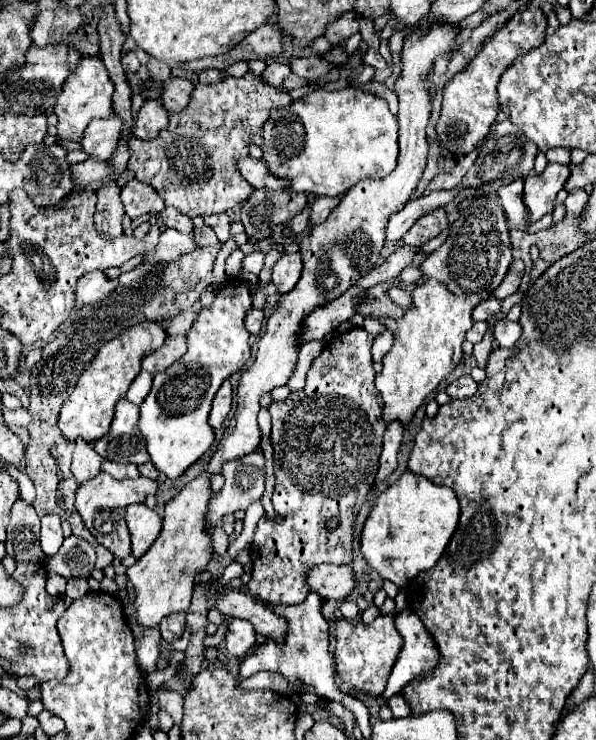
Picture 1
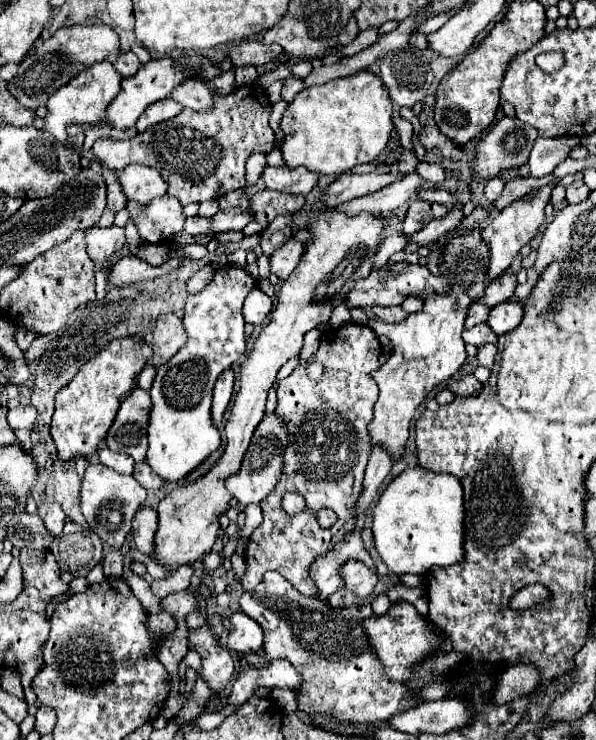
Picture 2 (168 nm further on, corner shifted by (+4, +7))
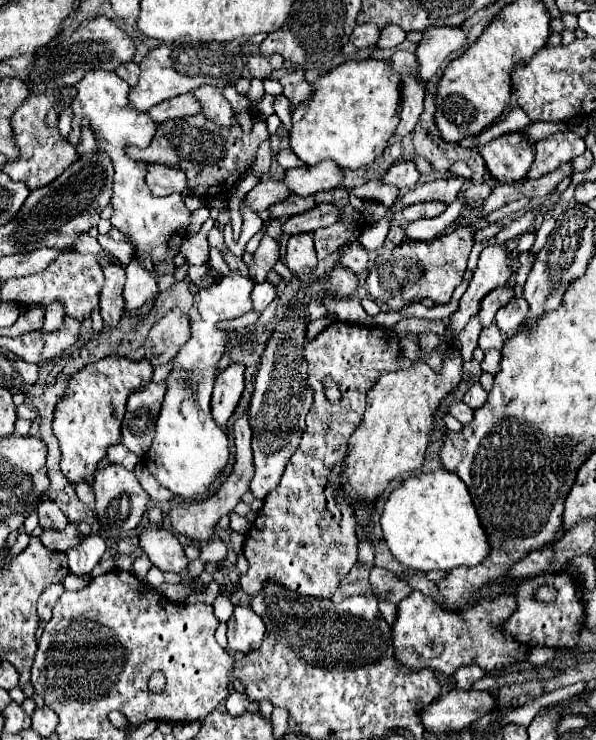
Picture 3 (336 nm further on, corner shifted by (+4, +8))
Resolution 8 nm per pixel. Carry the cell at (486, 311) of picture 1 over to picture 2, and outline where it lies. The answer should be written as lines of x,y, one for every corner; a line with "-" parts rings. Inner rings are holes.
472,302
470,310
468,310
468,318
466,318
466,328
472,328
480,322
486,322
488,320
488,314
490,314
490,306
482,304
482,302

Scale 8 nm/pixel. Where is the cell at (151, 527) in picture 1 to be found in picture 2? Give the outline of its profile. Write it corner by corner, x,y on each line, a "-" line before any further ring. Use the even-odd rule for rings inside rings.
138,508
132,520
134,544
142,554
152,554
152,542
158,528
158,514
152,508

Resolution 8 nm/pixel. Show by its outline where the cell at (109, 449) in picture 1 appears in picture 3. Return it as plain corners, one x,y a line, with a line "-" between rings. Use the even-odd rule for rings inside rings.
166,381
148,383
128,399
128,411
122,421
122,443
138,457
144,457
152,443
154,425
160,415
164,393

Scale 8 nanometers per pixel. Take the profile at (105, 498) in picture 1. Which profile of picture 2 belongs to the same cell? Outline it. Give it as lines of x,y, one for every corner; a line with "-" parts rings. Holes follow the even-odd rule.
90,464
86,468
80,488
80,508
88,526
102,538
104,544
120,550
126,546
126,536
132,528
130,522
134,518
134,512
142,506
144,500
146,488
134,476
118,474
104,464

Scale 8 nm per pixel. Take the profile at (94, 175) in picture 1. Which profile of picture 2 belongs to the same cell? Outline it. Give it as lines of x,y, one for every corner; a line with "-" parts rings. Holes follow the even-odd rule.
240,86
226,96
212,88
212,98
214,104
206,112
182,110
176,118
138,132
132,140
100,138
92,152
110,170
120,172
130,164
156,168
168,184
168,196
178,198
182,206
218,200
246,186
246,160
252,152
274,148
274,130
268,124
272,104
260,86

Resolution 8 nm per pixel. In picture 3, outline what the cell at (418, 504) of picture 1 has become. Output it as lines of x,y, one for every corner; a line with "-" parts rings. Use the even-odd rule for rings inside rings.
438,469
432,473
422,473
420,477
410,477
404,481
398,489
394,489
386,501
384,513
382,513
382,531
384,539
392,551
392,555
406,567
418,569
418,571
432,571
432,569
454,569
454,567
474,567
480,561
484,561
490,553
490,543
484,533
484,527
480,523
480,517
476,513
476,507
472,503
472,497
464,485
464,481
446,469

